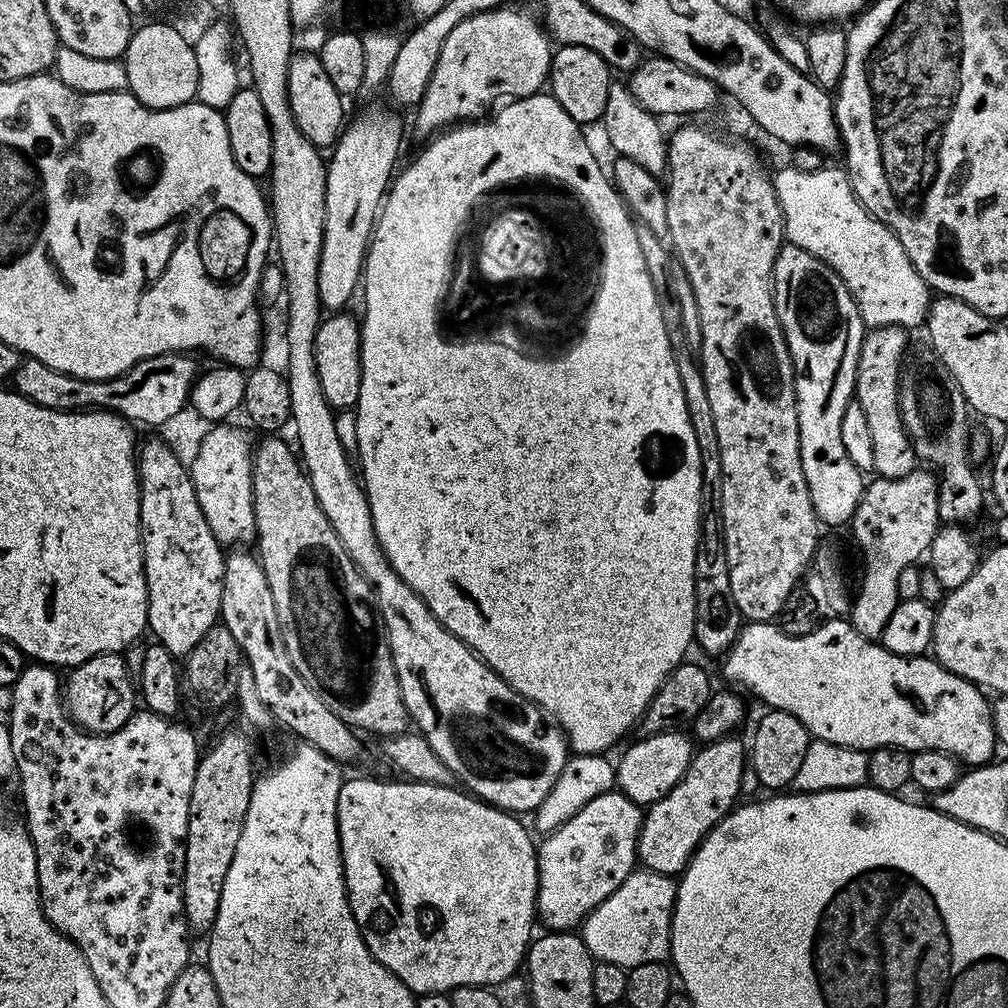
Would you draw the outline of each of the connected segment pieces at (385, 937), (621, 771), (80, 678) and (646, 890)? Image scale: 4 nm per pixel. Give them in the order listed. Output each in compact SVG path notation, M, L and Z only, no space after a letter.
M396 778L400 780L348 780L345 779L340 785L340 793L338 794L338 806L336 807L336 817L338 818L338 834L340 835L340 853L342 854L342 866L344 867L344 885L348 891L348 901L350 902L350 910L354 914L354 922L358 922L358 930L362 934L362 938L366 942L366 946L370 950L370 954L374 954L374 958L378 958L378 962L382 962L382 966L386 966L386 970L393 972L397 978L408 987L414 994L423 994L426 992L442 992L451 993L454 988L470 988L473 986L500 986L503 980L508 980L516 971L521 971L522 965L525 963L528 946L534 939L534 931L532 932L532 923L535 925L538 920L536 910L536 891L538 890L538 866L536 865L537 845L532 844L533 833L524 829L523 819L517 818L513 813L504 811L503 808L494 808L491 804L485 804L483 800L477 800L475 796L467 791L461 790L456 786L447 784L422 784L419 782L409 782L404 778Z
M677 730L654 734L637 739L637 744L630 745L616 764L615 787L618 791L641 806L658 802L658 798L670 794L682 774L686 774L686 766L690 766L694 751L693 741L688 741L682 733Z
M121 653L98 654L77 664L67 676L62 684L63 707L75 724L93 736L105 736L107 732L118 730L137 711L138 692L127 673L126 662Z
M633 870L602 902L584 919L582 935L584 945L592 951L597 961L617 964L630 969L642 962L664 962L672 950L672 911L676 905L677 881L670 876L647 870Z

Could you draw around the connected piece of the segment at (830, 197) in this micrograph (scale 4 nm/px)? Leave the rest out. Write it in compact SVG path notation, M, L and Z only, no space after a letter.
M786 166L780 173L775 173L774 183L776 197L784 215L784 234L787 243L814 254L814 258L826 262L826 266L833 268L838 278L846 282L846 290L850 290L858 306L858 314L862 314L865 329L899 324L905 330L913 330L912 328L918 327L919 324L921 327L927 321L930 303L928 283L920 277L918 270L914 270L906 250L902 250L902 242L898 242L896 235L862 206L843 167L823 166L813 172L803 172L793 166Z

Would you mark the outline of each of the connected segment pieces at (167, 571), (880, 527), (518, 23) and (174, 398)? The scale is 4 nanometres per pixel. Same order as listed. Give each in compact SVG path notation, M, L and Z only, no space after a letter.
M153 438L148 445L143 445L142 455L138 460L140 478L140 541L144 547L144 577L148 587L148 627L153 632L155 643L166 646L170 654L186 658L202 634L220 620L222 606L222 586L224 585L225 549L216 540L207 525L206 518L199 508L194 482L189 476L189 469L178 462L170 446L159 438Z
M917 470L906 474L902 478L885 480L876 478L865 487L862 498L854 510L850 521L852 528L852 540L864 559L864 569L860 572L860 589L855 589L854 599L851 601L850 622L858 634L862 634L867 640L879 641L882 630L886 630L886 622L890 622L890 614L901 602L898 594L898 574L902 570L913 567L916 559L923 557L932 545L942 521L938 514L938 490L940 489L937 477L931 471Z
M499 6L489 12L467 16L458 22L458 26L454 26L454 30L450 30L450 34L446 34L446 42L442 42L442 54L438 54L438 66L434 66L434 74L430 74L424 96L414 108L418 135L431 138L461 122L475 122L487 117L490 112L488 107L495 100L503 101L504 95L508 95L509 101L521 100L537 95L543 89L540 87L545 87L548 72L552 69L554 44L541 21L533 13L532 16L524 8Z
M165 352L140 360L122 375L112 379L84 380L76 376L56 371L37 359L27 357L12 375L15 391L28 400L48 409L79 411L95 408L115 412L127 421L140 422L152 428L159 428L163 422L187 407L192 383L196 380L198 368L194 359L187 353Z

